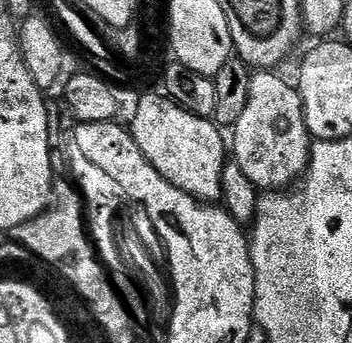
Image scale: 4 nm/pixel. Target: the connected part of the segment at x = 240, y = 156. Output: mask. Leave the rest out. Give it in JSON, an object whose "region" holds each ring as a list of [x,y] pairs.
{"region":[[[273,70],[253,72],[246,110],[232,127],[234,137],[230,139],[234,163],[242,167],[242,173],[260,191],[280,191],[299,180],[308,167],[312,146],[299,90],[275,73]]]}

